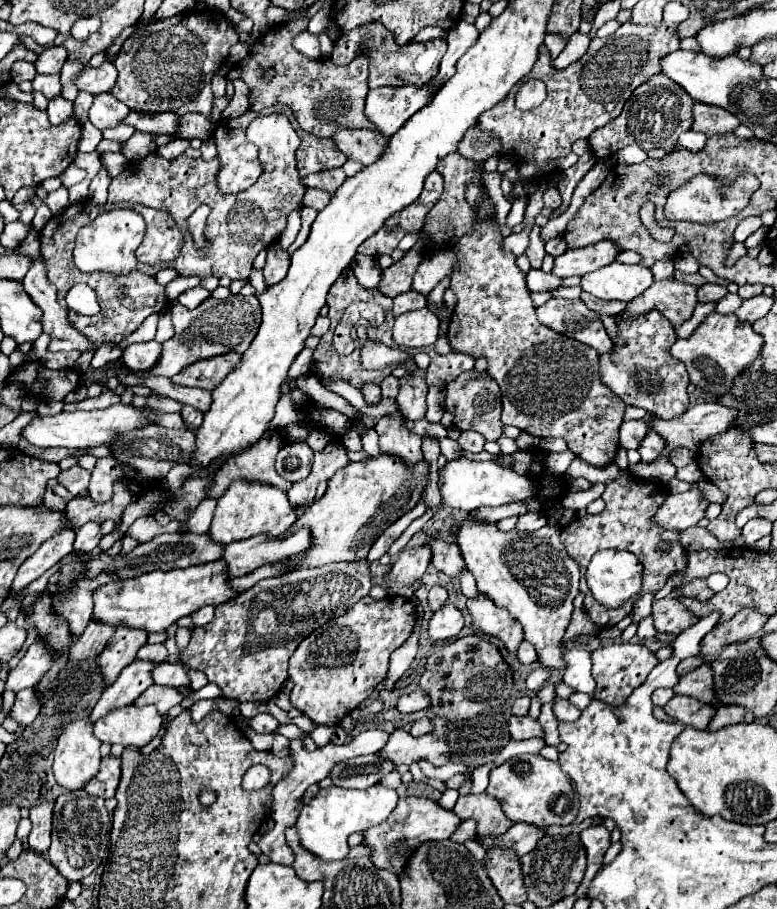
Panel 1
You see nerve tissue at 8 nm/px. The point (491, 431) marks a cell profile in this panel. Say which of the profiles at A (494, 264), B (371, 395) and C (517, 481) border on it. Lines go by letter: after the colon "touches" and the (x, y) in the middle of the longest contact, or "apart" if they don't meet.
A: touches (500, 396)
B: apart
C: apart

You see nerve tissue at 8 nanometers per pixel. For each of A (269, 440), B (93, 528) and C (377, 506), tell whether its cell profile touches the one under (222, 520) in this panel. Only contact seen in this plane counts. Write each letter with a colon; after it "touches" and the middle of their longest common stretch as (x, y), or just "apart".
A: touches (253, 482)
B: apart
C: touches (288, 527)

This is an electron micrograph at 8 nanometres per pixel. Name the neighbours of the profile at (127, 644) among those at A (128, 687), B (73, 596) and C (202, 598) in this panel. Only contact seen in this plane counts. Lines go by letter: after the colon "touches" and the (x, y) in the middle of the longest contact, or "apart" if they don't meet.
A: touches (119, 673)
B: apart
C: touches (133, 628)

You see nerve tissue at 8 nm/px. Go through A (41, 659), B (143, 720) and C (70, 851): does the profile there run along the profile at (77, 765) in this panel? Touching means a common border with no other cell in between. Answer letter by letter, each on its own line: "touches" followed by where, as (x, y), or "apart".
A: apart
B: touches (95, 735)
C: touches (76, 789)

